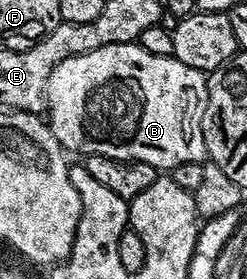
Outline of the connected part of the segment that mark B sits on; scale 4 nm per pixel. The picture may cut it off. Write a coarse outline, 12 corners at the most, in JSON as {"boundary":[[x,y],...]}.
{"boundary":[[138,43],[61,61],[64,151],[203,163],[207,75]]}

